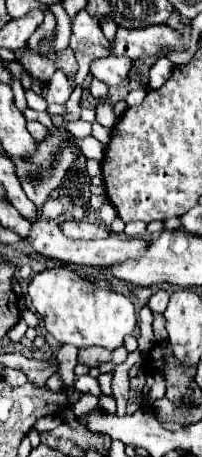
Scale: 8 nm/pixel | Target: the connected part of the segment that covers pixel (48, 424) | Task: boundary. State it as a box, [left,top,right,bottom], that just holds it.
[34,416,62,432]

